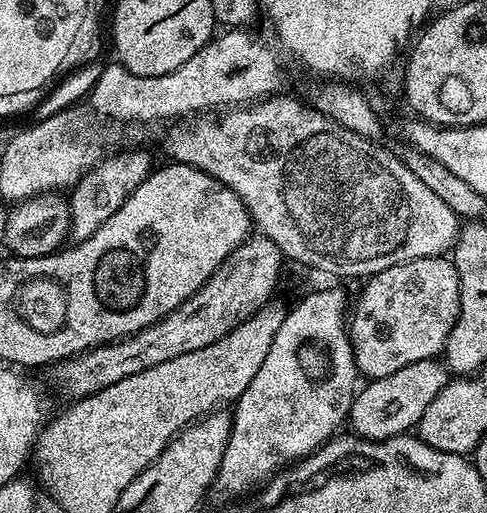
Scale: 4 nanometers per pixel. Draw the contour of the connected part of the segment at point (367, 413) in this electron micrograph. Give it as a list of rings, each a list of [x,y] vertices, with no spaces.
[[[436,358],[416,360],[414,364],[406,364],[406,368],[398,368],[398,372],[394,372],[389,378],[371,379],[367,383],[368,387],[365,390],[363,387],[352,400],[351,433],[361,438],[367,438],[370,442],[385,442],[387,438],[409,433],[413,428],[419,427],[422,412],[426,412],[426,408],[430,408],[434,396],[438,396],[438,392],[442,392],[442,388],[447,386],[449,381],[450,374],[445,363]]]

